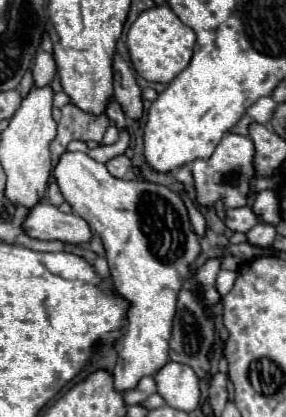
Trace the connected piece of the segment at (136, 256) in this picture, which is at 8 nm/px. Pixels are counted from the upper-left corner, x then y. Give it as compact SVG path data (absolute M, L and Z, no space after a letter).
M66 151L58 157L58 165L54 167L54 179L64 195L64 199L72 205L74 213L84 217L90 227L94 229L94 233L98 233L102 237L102 243L104 243L104 249L106 249L106 257L108 257L108 265L110 265L110 273L112 273L112 281L114 281L114 291L118 295L122 295L130 307L128 307L128 323L124 327L124 335L122 335L122 347L120 347L120 353L118 353L118 361L116 361L116 367L114 367L114 387L116 391L126 391L126 389L132 389L138 379L142 375L154 375L166 361L168 361L168 339L170 339L170 333L172 333L172 317L174 317L174 311L176 311L176 295L180 291L180 287L184 285L184 279L190 277L190 267L194 265L198 253L200 253L200 243L198 243L198 237L196 233L192 231L190 227L190 221L188 221L188 213L186 213L186 207L180 199L178 193L174 193L172 189L164 187L164 185L156 185L156 183L148 183L148 181L138 181L138 179L118 179L114 175L110 175L110 171L106 169L104 163L98 163L94 161L92 157L88 157L86 153L80 153L80 151Z

